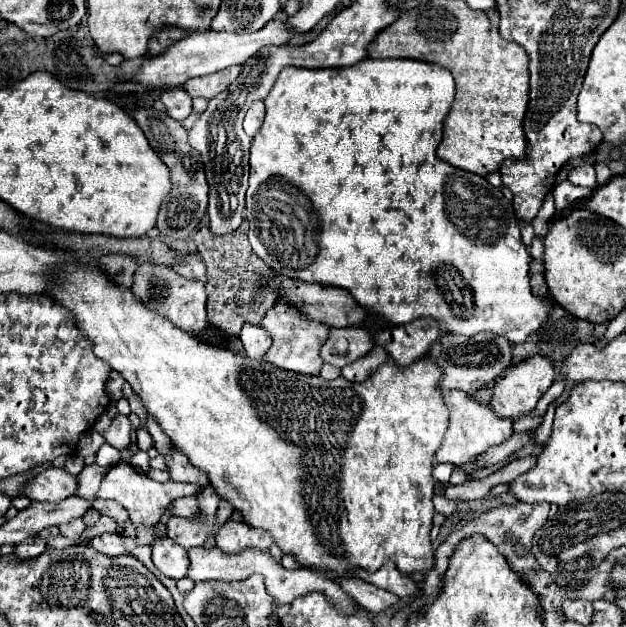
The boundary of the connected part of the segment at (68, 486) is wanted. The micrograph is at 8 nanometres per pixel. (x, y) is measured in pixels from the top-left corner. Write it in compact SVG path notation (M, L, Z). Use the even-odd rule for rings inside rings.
M49 467L27 479L21 495L33 501L57 503L75 493L75 477L65 473L65 469Z

